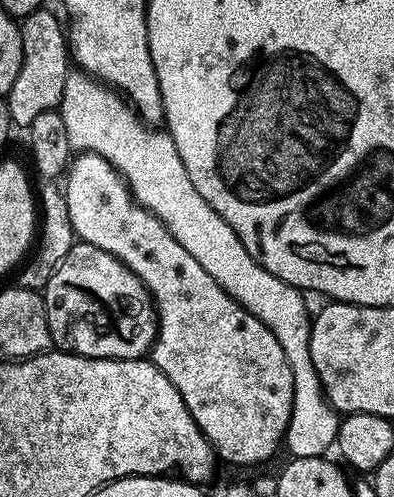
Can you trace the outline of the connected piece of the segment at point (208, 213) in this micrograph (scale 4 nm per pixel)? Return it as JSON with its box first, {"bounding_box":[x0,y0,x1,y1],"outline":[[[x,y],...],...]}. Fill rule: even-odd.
{"bounding_box":[60,71,341,458],"outline":[[[72,71],[67,75],[64,83],[60,112],[68,130],[71,150],[99,153],[104,159],[108,159],[108,163],[116,167],[116,171],[122,174],[122,178],[130,186],[135,201],[156,214],[169,227],[180,245],[208,271],[208,275],[212,275],[220,283],[222,289],[228,291],[250,313],[256,315],[256,319],[260,319],[260,323],[264,323],[264,327],[268,327],[272,335],[276,335],[280,347],[284,347],[284,355],[292,367],[293,377],[293,407],[284,438],[285,448],[287,451],[289,449],[293,458],[325,456],[328,453],[327,450],[329,448],[331,450],[337,442],[341,416],[331,407],[325,397],[319,376],[316,375],[315,364],[312,363],[310,350],[312,313],[311,310],[306,310],[306,301],[302,298],[305,297],[303,290],[293,289],[288,283],[284,283],[284,279],[272,275],[272,271],[260,267],[260,263],[256,263],[256,259],[248,255],[236,231],[232,231],[232,227],[224,223],[220,214],[206,202],[204,195],[200,195],[200,191],[194,186],[184,165],[184,159],[180,157],[180,151],[169,132],[147,125],[134,112],[133,105],[117,89],[111,89],[109,85],[99,81],[96,77],[91,77],[88,73]]]}

